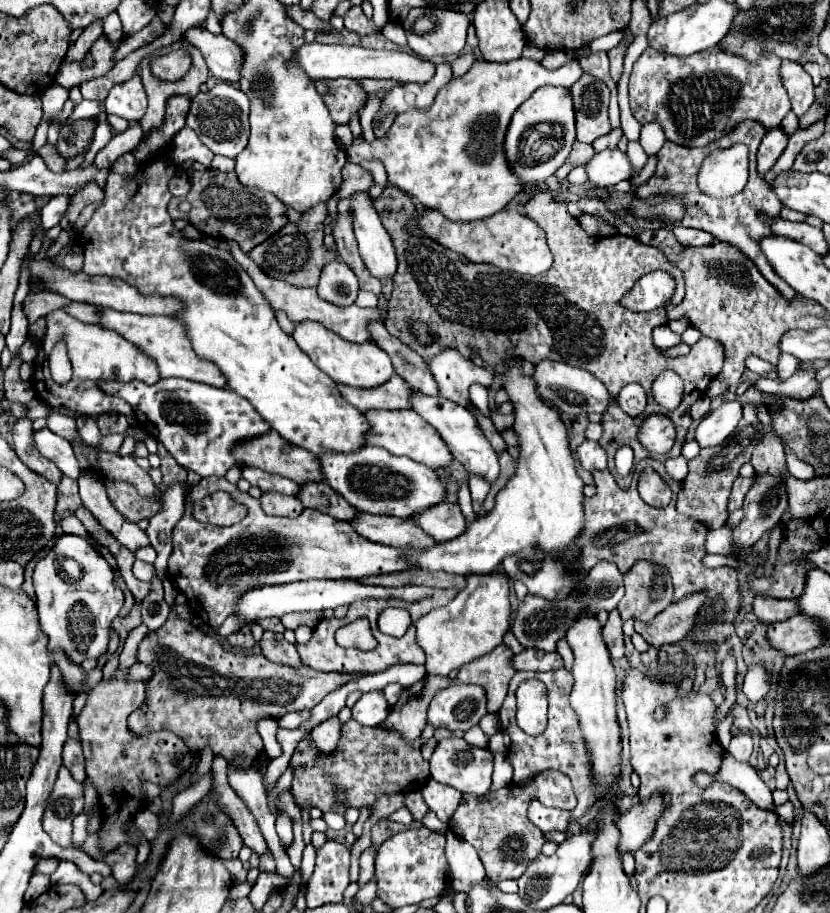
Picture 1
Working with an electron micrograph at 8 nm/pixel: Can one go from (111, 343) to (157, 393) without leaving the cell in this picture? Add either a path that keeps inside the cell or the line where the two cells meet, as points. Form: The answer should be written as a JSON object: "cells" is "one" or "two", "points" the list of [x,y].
{"cells":"two","points":[[132,414],[132,407],[128,402],[104,392],[97,383],[106,380],[119,380],[126,383],[138,379],[152,385],[158,382],[161,377]]}

